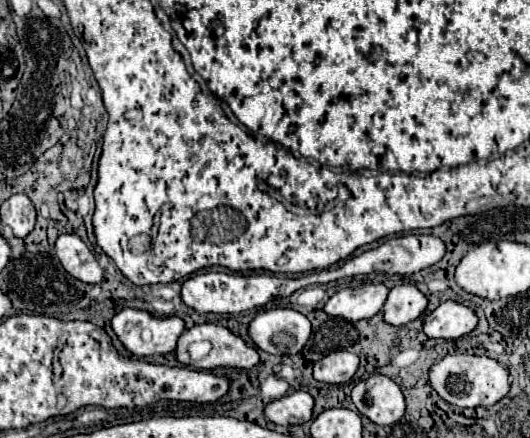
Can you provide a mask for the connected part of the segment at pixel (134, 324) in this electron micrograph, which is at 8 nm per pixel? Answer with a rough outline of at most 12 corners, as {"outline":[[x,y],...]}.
{"outline":[[135,308],[111,326],[135,356],[173,352],[185,322]]}

